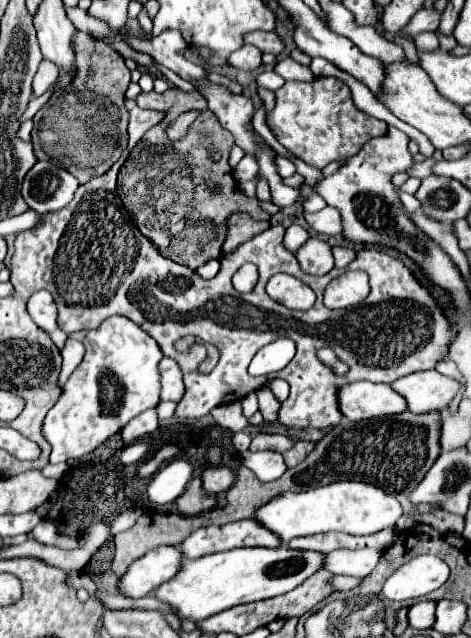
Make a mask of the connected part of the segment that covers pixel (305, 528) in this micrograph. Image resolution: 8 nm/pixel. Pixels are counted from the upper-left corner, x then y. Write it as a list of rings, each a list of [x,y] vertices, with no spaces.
[[[337,481],[331,485],[311,487],[303,493],[283,493],[255,509],[253,519],[269,527],[271,533],[279,535],[281,547],[295,537],[327,533],[327,531],[343,531],[349,535],[371,535],[385,527],[393,527],[401,517],[401,505],[395,497],[387,495],[379,487],[363,481]]]

